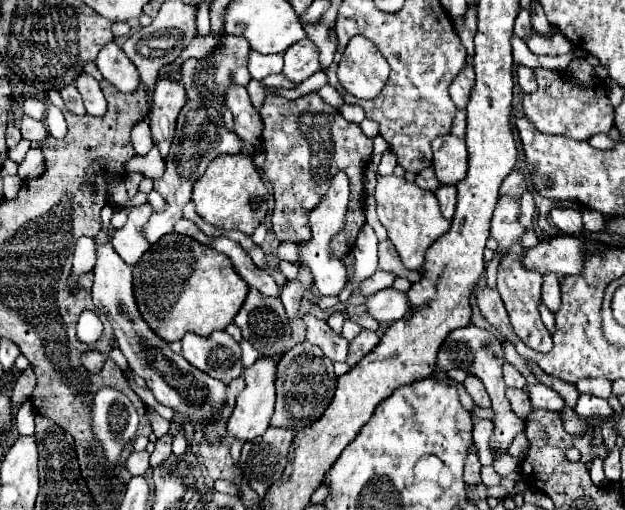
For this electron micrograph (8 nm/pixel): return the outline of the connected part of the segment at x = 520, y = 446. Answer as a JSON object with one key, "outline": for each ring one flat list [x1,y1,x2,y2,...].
{"outline":[[520,432,520,434,514,438,512,446,508,448,508,454,510,454,510,456,520,456,520,458,524,458,526,452,528,452,528,440,526,440,526,434]]}

